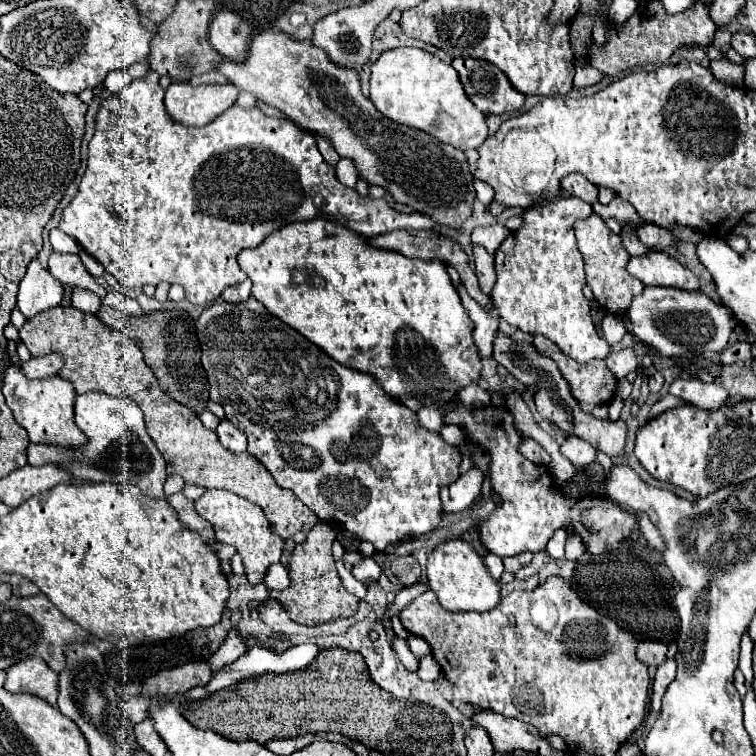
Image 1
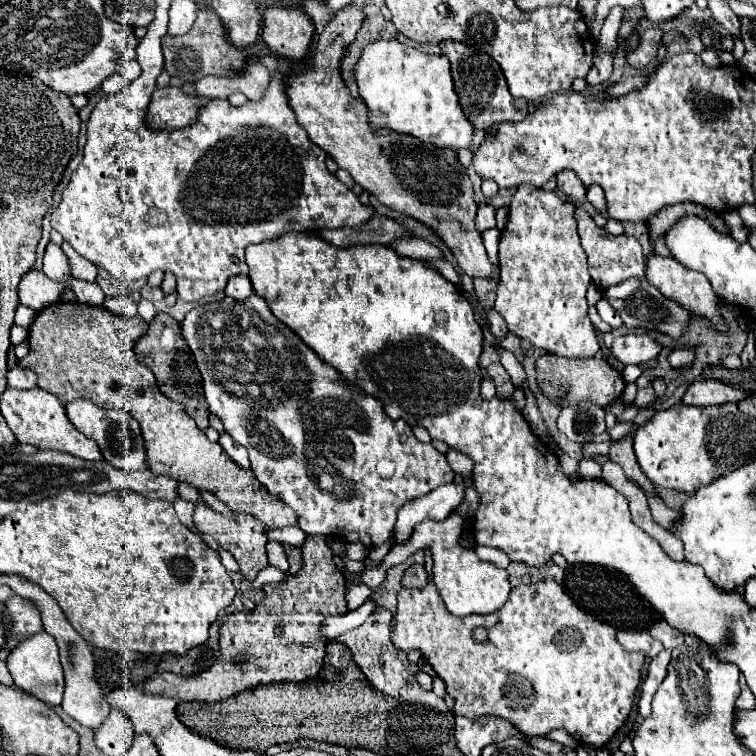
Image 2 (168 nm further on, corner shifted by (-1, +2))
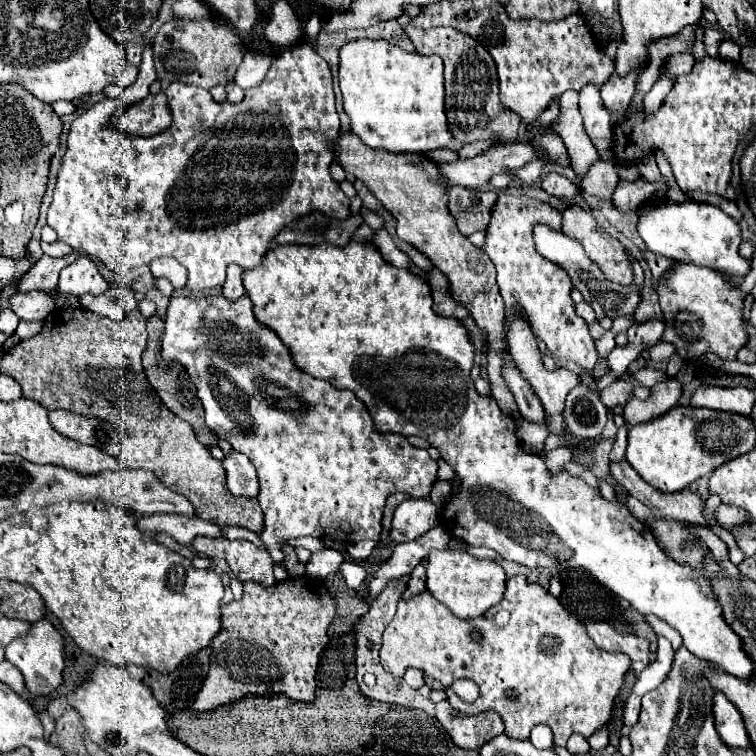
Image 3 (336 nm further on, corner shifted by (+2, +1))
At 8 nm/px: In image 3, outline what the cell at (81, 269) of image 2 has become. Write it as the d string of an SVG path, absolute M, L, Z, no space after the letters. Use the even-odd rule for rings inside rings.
M72 251L70 255L62 259L52 259L52 257L42 257L20 281L18 291L28 293L28 291L54 291L58 285L58 275L60 271L72 263L72 259L80 257L80 251Z

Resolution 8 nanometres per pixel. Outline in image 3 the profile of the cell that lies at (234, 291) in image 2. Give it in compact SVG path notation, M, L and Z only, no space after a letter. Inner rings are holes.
M236 265L228 267L228 277L226 277L226 283L222 287L222 295L228 297L230 301L236 301L238 297L242 297L246 293L240 275L242 275L242 269L240 267L236 267Z

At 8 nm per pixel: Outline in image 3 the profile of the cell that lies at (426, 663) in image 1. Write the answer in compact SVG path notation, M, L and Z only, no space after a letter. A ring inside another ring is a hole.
M448 699L436 703L436 717L452 741L462 749L480 749L492 737L504 733L504 719L498 713L482 711L474 717L454 715Z

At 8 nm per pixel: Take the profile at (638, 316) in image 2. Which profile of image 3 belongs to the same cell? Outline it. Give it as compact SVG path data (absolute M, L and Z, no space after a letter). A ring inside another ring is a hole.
M534 225L534 237L536 237L536 249L542 257L562 265L568 275L572 277L572 283L574 287L584 295L584 299L592 305L594 313L598 319L602 319L604 315L606 317L620 317L620 315L632 315L636 311L636 307L642 303L642 287L644 287L644 271L642 267L638 265L638 261L632 257L634 261L634 283L632 285L616 285L616 283L610 283L608 279L604 279L602 271L584 255L584 249L578 241L566 237L564 233L560 231L552 231L550 227L546 225Z

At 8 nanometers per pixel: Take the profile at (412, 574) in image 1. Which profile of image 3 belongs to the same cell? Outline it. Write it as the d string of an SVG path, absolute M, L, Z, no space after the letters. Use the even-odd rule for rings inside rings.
M418 565L412 573L410 573L410 581L406 583L406 591L402 593L402 599L410 599L412 595L418 595L426 589L426 569L424 565Z

